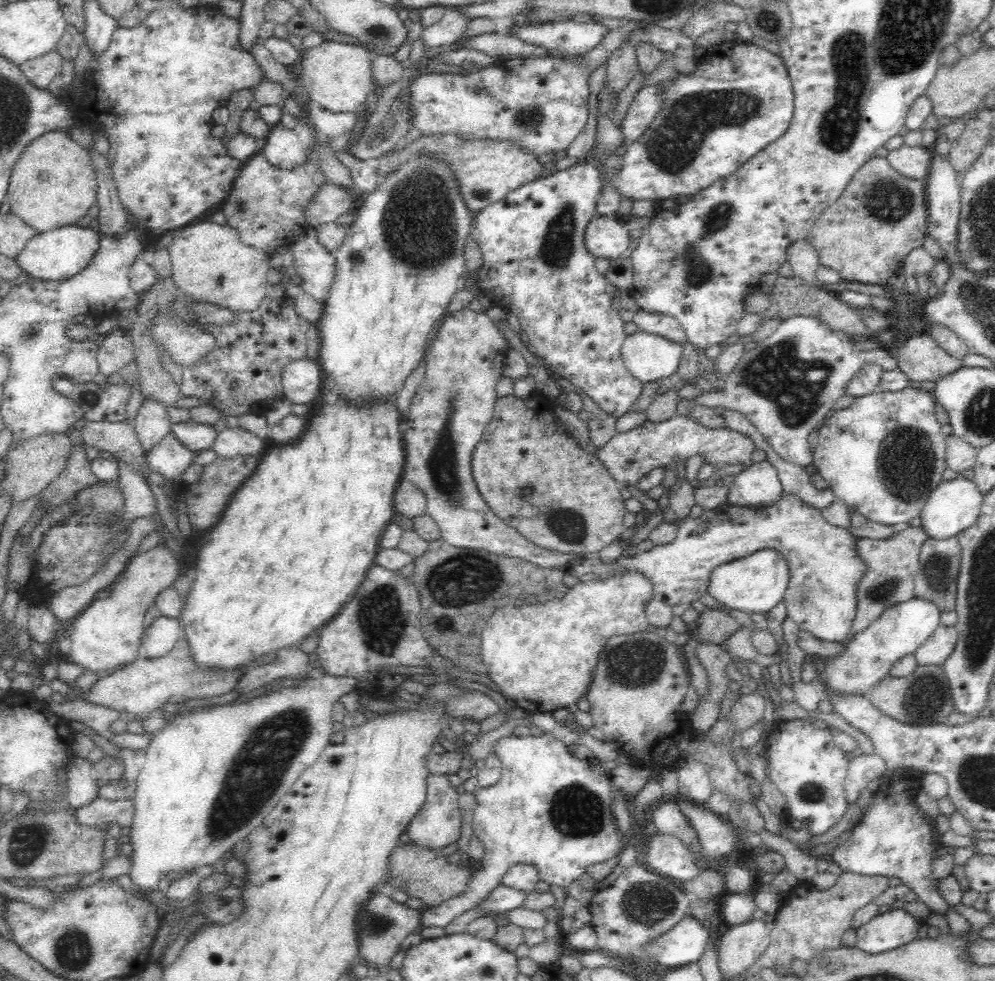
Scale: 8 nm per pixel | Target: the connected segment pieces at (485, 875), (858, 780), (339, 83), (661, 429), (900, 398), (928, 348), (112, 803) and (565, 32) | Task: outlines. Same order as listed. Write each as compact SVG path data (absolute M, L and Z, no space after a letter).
M542 732L519 737L505 736L495 743L495 753L502 763L501 777L495 784L476 788L473 792L476 802L471 828L473 834L482 841L484 856L476 864L474 872L466 884L466 890L459 896L450 898L439 906L423 909L421 927L446 926L457 915L478 907L489 898L490 892L500 886L505 872L518 863L534 865L540 880L549 885L566 888L580 878L591 864L598 864L617 856L624 848L624 838L615 823L613 791L610 773L600 766L600 762L590 754L573 755L566 743L552 733Z
M862 754L848 762L845 793L848 802L853 803L870 781L883 777L886 772L886 761L877 754Z
M324 40L320 46L304 49L301 74L298 77L311 102L330 112L356 113L365 104L372 86L372 56L362 45Z
M678 414L670 420L665 422L654 423L651 421L645 421L637 428L631 429L627 432L616 433L604 446L596 448L596 456L604 463L604 466L610 471L610 474L616 480L616 484L620 487L628 486L629 484L636 484L637 480L640 480L644 474L650 472L656 466L662 466L662 464L670 464L670 462L680 462L680 460L686 460L694 454L701 454L705 462L713 464L713 466L722 467L724 464L737 464L742 463L750 464L752 461L750 457L752 452L756 449L753 440L750 440L745 434L740 434L735 430L726 429L708 429L695 422L691 418L685 418Z
M906 387L896 392L877 391L866 396L857 397L847 408L833 410L832 413L818 428L819 441L816 448L813 448L813 465L816 472L826 480L828 486L838 499L842 499L852 511L856 511L871 521L881 522L883 525L894 525L900 527L907 524L912 518L920 517L922 508L926 504L930 493L943 481L942 473L947 468L945 461L946 440L942 435L941 424L935 416L934 406L936 406L934 395L931 391Z
M926 332L908 337L896 351L897 367L909 380L916 382L938 382L962 367L962 359L950 356Z
M98 797L90 804L78 807L73 815L84 826L93 826L107 831L108 824L113 822L124 828L131 825L134 816L133 799L112 800Z
M566 19L553 23L518 23L509 35L526 44L537 44L555 54L584 54L592 50L610 31L597 22Z

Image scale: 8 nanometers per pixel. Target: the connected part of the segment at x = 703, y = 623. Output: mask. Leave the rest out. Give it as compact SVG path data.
M707 608L700 613L696 624L688 633L677 634L668 627L664 640L682 647L688 642L710 642L711 644L720 645L726 641L732 634L735 634L741 625L729 614L722 609Z

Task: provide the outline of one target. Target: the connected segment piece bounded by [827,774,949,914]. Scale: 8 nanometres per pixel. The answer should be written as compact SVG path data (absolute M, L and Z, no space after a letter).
M900 774L894 780L883 780L880 788L873 793L869 808L865 813L862 812L860 821L852 828L851 835L827 858L829 862L838 864L843 872L900 878L901 883L906 884L917 900L928 906L931 912L944 914L949 905L942 899L932 881L934 876L931 864L935 851L932 823L915 803L924 775Z

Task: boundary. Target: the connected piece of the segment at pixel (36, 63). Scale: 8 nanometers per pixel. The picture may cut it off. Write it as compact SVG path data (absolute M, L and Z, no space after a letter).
M50 50L38 58L24 62L19 67L22 74L34 85L42 90L48 89L50 82L60 74L64 58L57 50Z

